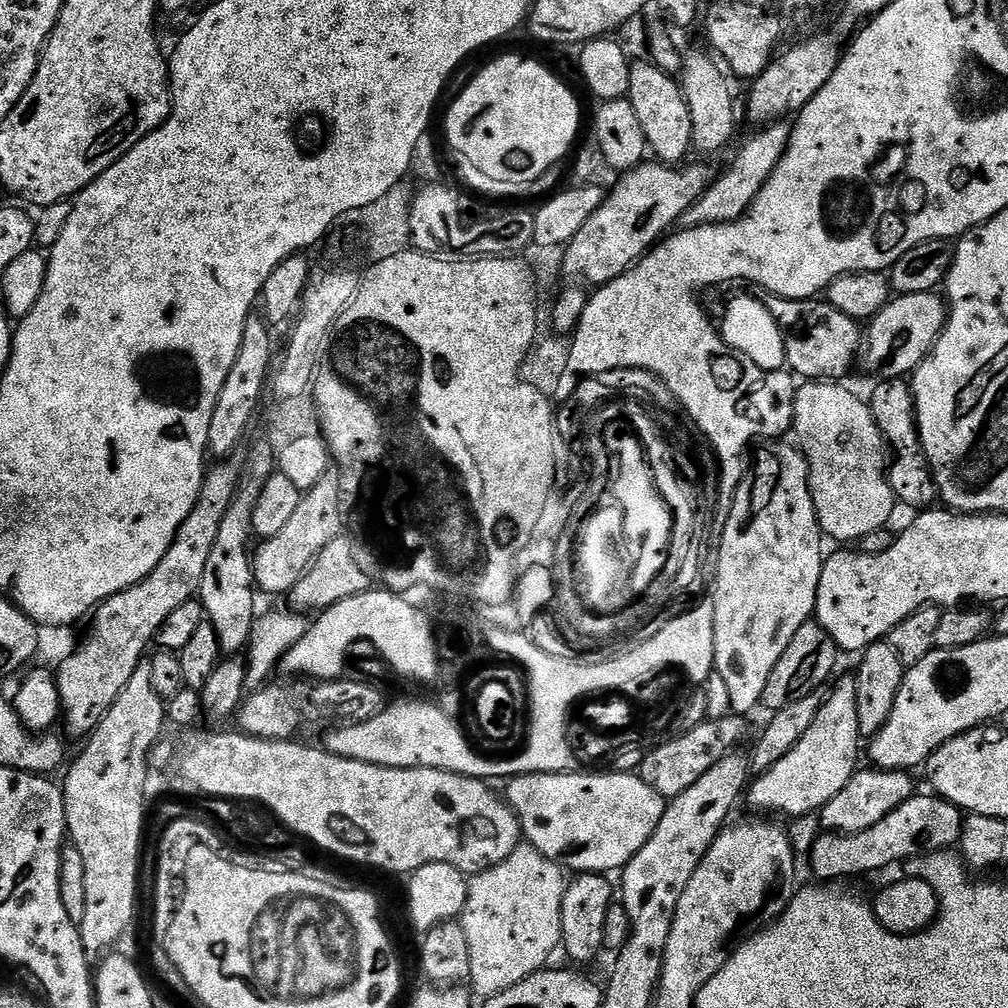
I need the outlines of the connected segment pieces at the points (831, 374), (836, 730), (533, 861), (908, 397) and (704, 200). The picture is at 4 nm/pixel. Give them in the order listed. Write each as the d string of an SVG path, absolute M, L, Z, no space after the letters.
M820 298L780 300L778 306L784 311L779 313L778 321L784 333L787 367L804 382L843 381L862 352L862 328L858 321Z
M848 675L834 684L832 693L829 691L824 697L818 718L814 718L810 730L798 738L794 750L751 781L746 800L748 796L749 802L760 811L757 813L781 812L787 818L819 813L858 770L856 759L862 756L862 737L858 726L856 682Z
M527 842L520 843L505 860L498 862L498 866L475 873L468 880L468 897L462 913L462 923L466 946L470 946L470 988L477 997L502 994L502 990L518 986L518 982L530 978L530 974L541 971L551 961L548 959L551 958L552 951L561 947L565 885L565 869L553 860L547 860L534 845Z
M907 379L880 380L872 392L870 407L874 414L874 422L878 422L878 430L884 436L884 443L890 453L890 463L886 471L892 493L901 505L912 510L924 510L933 503L934 485L932 473L928 470L928 460L920 445L920 435L916 430L916 408L912 398L912 386Z
M777 122L767 125L757 136L752 136L740 148L740 153L732 160L728 172L717 175L709 184L704 195L696 205L684 215L683 223L688 226L701 224L729 224L739 220L752 207L754 198L762 190L762 186L770 178L770 174L778 166L782 154L788 145L792 133L787 123Z

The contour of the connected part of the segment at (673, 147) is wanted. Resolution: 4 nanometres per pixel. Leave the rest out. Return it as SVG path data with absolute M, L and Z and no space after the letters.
M651 62L632 64L627 100L634 106L634 114L642 126L642 134L648 143L648 152L665 166L676 166L685 159L687 152L693 151L692 123L686 98L680 85L673 77Z

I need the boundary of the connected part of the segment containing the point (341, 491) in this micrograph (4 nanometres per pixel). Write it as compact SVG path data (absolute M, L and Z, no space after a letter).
M356 462L340 467L344 468L329 467L325 476L301 495L298 510L294 510L290 522L286 522L282 534L267 537L261 543L264 545L255 549L252 573L256 576L256 587L261 593L269 592L272 596L280 596L283 592L284 595L291 593L300 579L308 573L308 569L315 564L316 555L347 529L344 527L360 500L365 469Z

